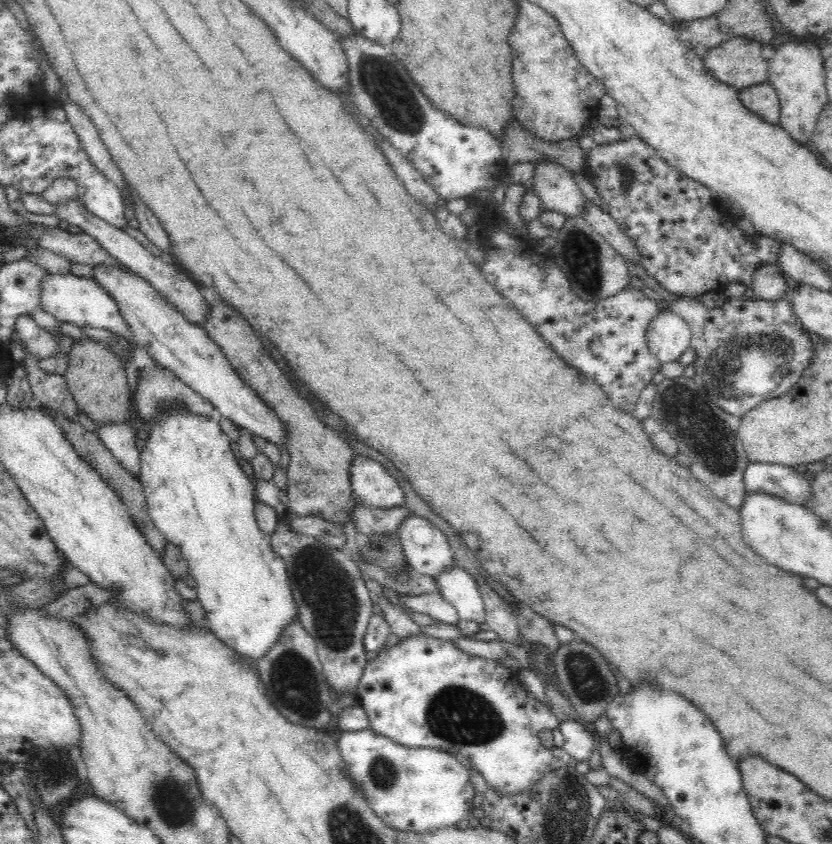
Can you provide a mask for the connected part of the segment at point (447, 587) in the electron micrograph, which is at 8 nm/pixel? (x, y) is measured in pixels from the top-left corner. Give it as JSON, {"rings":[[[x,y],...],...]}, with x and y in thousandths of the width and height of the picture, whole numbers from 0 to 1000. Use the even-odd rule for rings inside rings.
{"rings":[[[553,669],[534,677],[523,685],[530,707],[542,716],[552,735],[583,737],[583,716],[570,684]]]}

